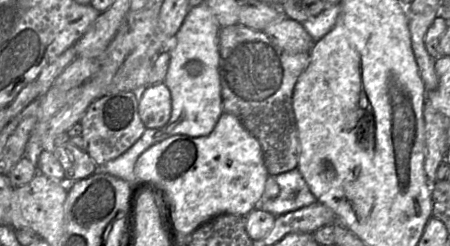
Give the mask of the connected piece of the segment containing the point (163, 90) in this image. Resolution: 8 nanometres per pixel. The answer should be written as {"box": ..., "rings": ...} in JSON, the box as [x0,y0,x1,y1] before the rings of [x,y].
{"box":[138,82,171,128],"rings":[[[164,82],[147,85],[139,92],[138,113],[146,128],[163,127],[171,112],[171,93]]]}

